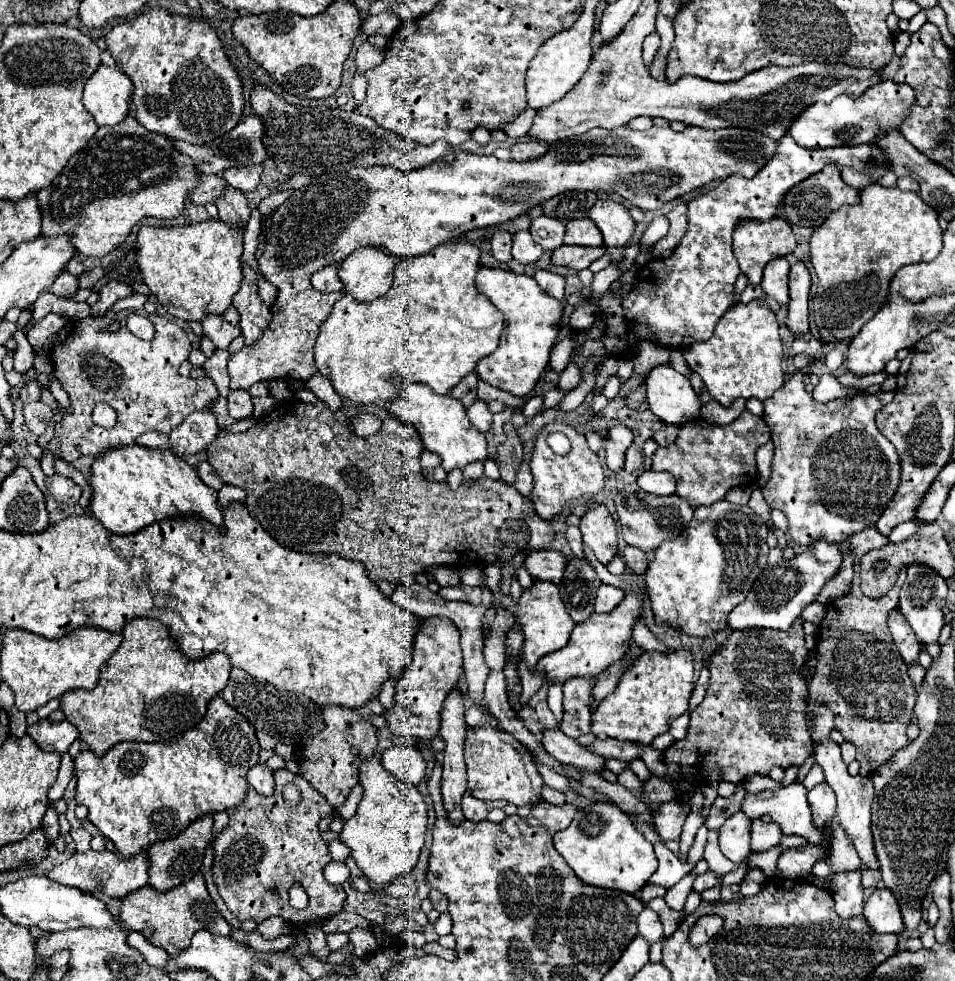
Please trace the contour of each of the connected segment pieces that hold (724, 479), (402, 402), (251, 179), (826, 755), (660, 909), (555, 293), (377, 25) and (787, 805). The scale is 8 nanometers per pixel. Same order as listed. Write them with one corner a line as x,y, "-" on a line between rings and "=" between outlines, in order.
744,410
726,426
688,422
678,426
678,436
672,444
662,446
652,456
652,470
670,472
676,478
676,494
692,508
710,506
726,496
734,486
756,482
756,450
770,440
768,424
762,416
=
412,382
410,386
404,386
400,394
388,404
388,410
402,422
416,428
416,432
422,438
422,444
432,454
440,456
440,464
446,472
452,472
454,468
464,468
472,462
484,462
488,458
488,442
482,432
476,432
472,428
472,422
468,420
466,408
460,404
460,400
452,396
440,396
434,394
432,388
=
258,164
258,166
246,166
246,168
228,168
222,172
222,178
232,188
238,188
242,192
252,192
260,182
260,174
262,174
262,166
=
816,708
816,716
810,718
812,724
812,740
820,742
816,746
816,762
822,766
828,784
832,786
832,790
836,792
838,798
838,806
836,806
836,822
844,828
844,832
848,832
848,838
852,840
862,864
868,870
878,870
880,862
876,858
876,850
874,850
874,840
872,840
872,828
870,828
870,816
872,816
872,800
874,800
874,784
870,778
864,776
850,776
848,774
848,766
842,760
840,754
840,744
832,742
828,738
830,730
834,728
832,722
832,714
826,708
=
654,898
654,900
648,902
648,906
660,916
660,922
662,922
662,926
664,926
664,936
670,936
670,934
678,928
678,924
680,924
680,920
682,920
682,916
684,916
682,910
672,910
672,908
664,902
664,898
=
538,270
534,274
538,286
552,298
556,298
562,306
566,306
566,298
564,298
564,276
558,276
558,274
552,274
548,270
=
384,10
378,16
372,16
368,20
368,24
372,28
372,34
382,34
382,36
388,38
396,30
400,20
398,20
398,14
394,10
=
792,782
790,786
784,786
780,790
764,790
758,794
748,794
744,798
742,810
752,818
762,818
762,814
770,814
770,818
774,822
778,822
780,828
784,828
784,834
798,834
798,836
806,838
808,844
828,846
832,840
832,834
834,834
832,826
816,828
814,818
812,818
812,808
808,806
808,790
804,788
804,784
798,784
798,782

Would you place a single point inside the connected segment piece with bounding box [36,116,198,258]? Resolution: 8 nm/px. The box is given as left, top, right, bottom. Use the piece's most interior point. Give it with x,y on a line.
125,173

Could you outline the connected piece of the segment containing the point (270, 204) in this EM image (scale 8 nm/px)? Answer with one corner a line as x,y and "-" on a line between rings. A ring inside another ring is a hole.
288,189
281,192
277,192
275,194
270,195
269,197
263,199
259,205
258,209
261,214
261,227
260,231
262,231
262,226
264,220
280,206
286,199
288,199
294,193
294,189

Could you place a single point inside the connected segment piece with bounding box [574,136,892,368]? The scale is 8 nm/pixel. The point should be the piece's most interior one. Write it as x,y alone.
676,301

